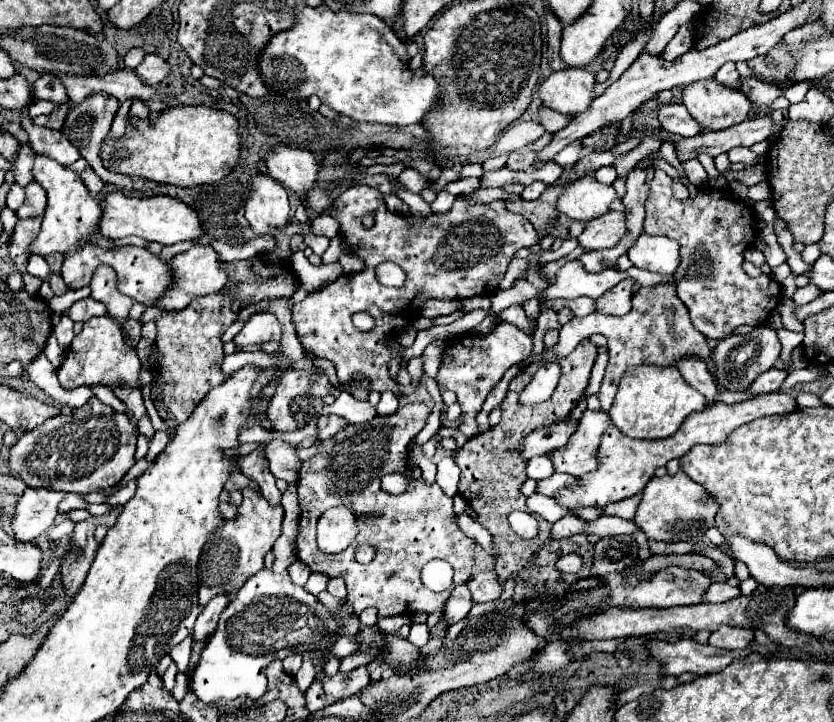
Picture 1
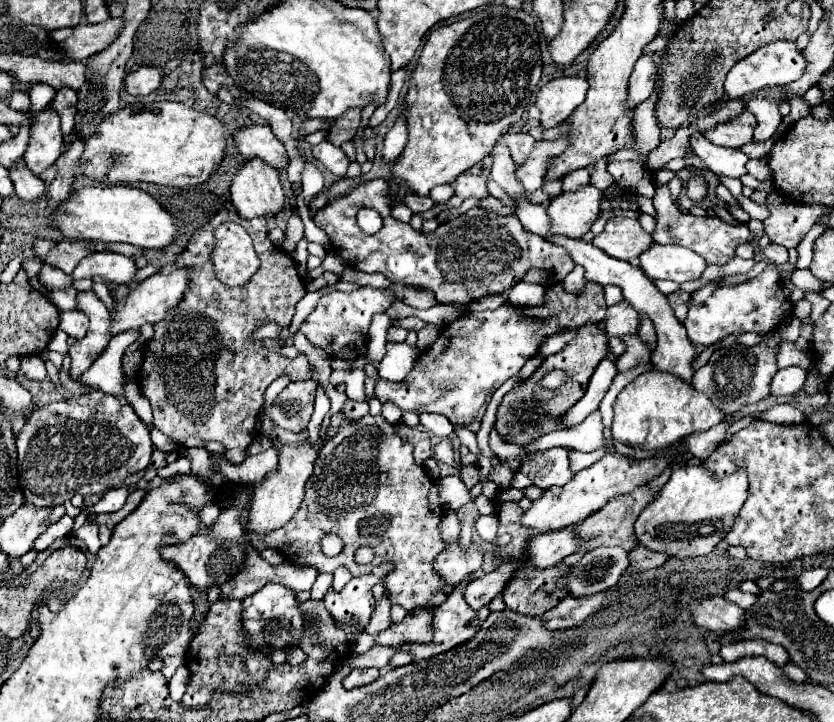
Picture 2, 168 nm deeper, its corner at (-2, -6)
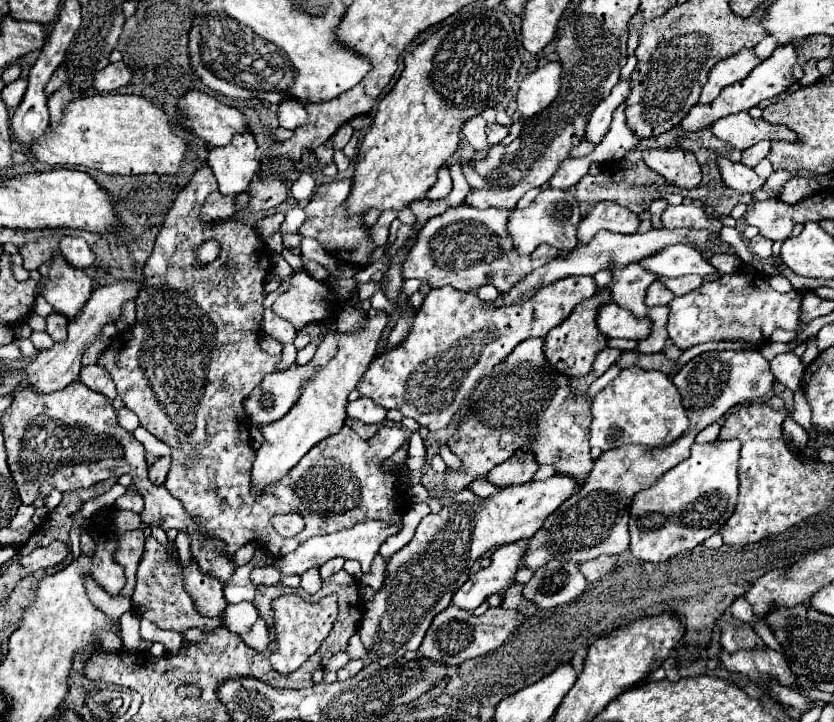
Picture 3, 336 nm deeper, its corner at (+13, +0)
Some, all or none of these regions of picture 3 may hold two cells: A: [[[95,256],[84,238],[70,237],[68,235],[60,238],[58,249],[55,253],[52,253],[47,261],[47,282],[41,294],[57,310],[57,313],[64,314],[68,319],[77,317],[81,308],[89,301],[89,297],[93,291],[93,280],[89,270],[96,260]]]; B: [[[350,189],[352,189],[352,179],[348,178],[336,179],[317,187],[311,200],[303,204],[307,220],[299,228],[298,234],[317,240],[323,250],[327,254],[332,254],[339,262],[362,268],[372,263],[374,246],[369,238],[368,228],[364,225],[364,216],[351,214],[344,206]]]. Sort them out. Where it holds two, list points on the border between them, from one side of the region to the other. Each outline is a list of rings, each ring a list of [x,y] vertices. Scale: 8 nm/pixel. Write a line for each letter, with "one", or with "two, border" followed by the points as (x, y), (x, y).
A: two, border (58, 249), (60, 254), (72, 265), (88, 271)
B: one

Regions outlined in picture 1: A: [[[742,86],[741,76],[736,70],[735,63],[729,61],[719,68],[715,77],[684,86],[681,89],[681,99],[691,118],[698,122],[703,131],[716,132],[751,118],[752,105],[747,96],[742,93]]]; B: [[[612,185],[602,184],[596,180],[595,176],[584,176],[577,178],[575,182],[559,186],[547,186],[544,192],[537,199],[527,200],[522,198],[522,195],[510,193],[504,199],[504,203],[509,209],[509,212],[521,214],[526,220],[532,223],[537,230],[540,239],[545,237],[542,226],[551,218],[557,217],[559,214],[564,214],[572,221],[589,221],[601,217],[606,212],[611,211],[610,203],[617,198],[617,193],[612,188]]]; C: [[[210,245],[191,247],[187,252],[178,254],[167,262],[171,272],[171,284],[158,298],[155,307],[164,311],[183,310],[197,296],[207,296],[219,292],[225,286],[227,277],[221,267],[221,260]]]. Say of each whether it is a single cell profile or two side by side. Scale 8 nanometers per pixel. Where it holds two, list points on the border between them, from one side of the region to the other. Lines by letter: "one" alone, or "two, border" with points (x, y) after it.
A: two, border (715, 77), (717, 81), (726, 86), (740, 90)
B: two, border (569, 184), (555, 202), (555, 207), (559, 213)
C: one

